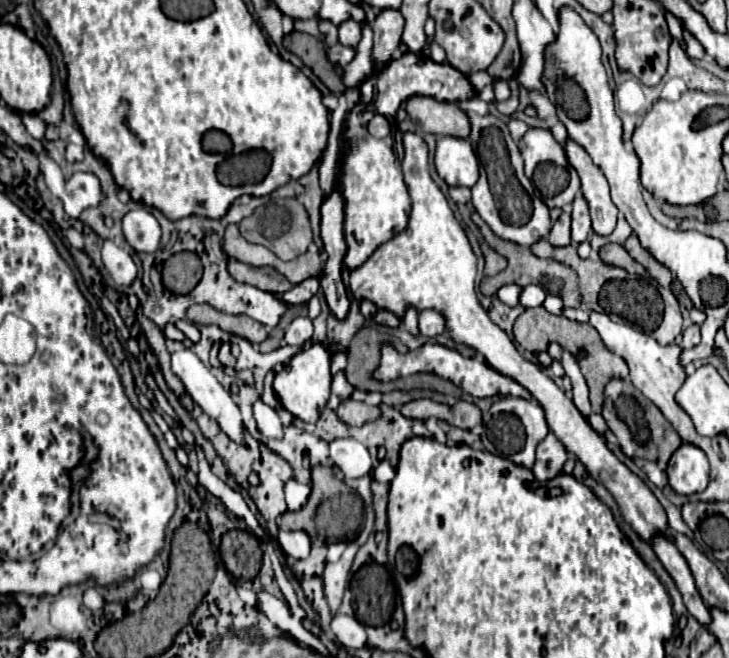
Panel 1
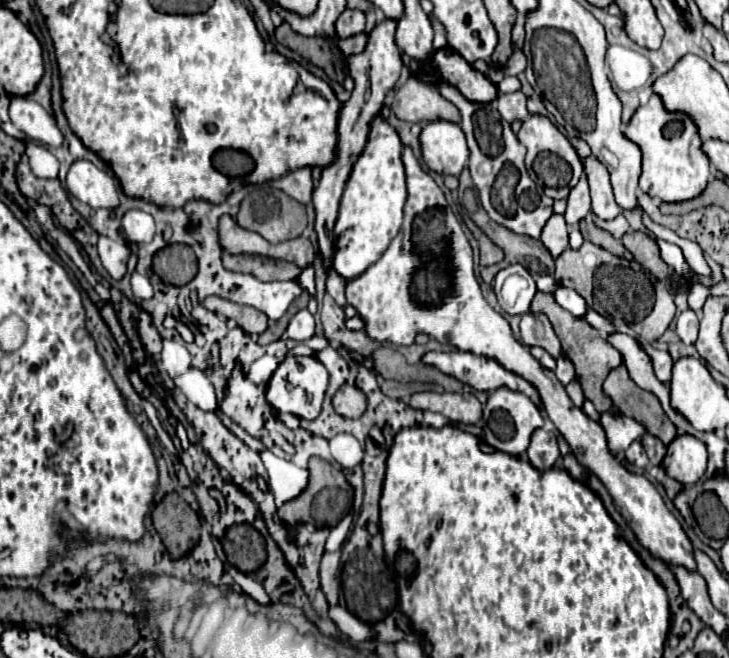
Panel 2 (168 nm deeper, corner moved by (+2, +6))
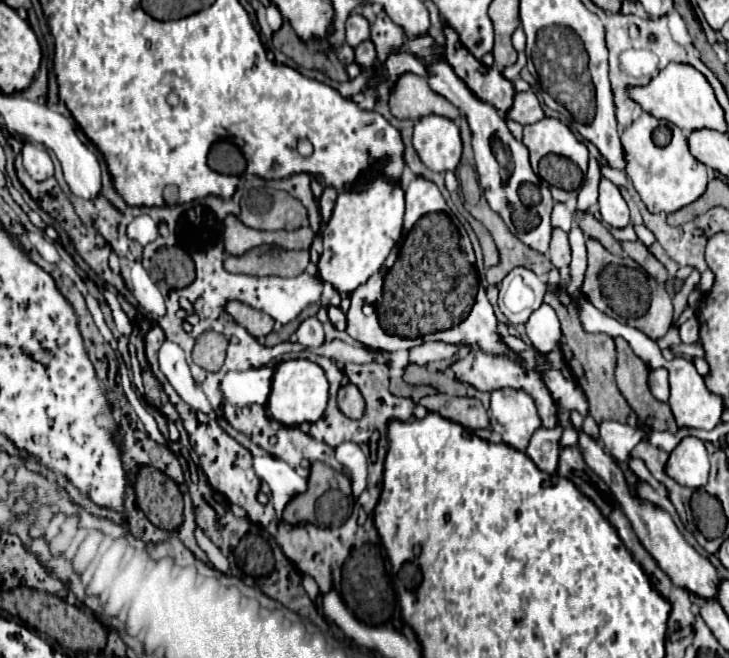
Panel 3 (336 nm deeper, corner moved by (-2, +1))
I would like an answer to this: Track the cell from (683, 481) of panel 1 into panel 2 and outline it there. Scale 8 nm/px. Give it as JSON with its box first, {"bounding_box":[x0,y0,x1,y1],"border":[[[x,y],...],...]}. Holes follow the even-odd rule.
{"bounding_box":[663,434,707,484],"border":[[[691,434],[677,436],[667,448],[663,468],[673,480],[681,484],[695,484],[707,470],[707,446]]]}

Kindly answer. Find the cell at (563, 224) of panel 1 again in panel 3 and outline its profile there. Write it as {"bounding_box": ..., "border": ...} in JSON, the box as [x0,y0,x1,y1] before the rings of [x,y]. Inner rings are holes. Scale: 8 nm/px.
{"bounding_box":[549,229,571,287],"border":[[[553,229],[551,247],[549,247],[549,261],[561,271],[561,285],[567,287],[571,249],[569,249],[569,241],[567,241],[567,233],[561,229]]]}

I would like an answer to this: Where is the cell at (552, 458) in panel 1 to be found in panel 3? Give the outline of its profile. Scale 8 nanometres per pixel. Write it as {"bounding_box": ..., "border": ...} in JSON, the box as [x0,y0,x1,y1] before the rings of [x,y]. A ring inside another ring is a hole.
{"bounding_box":[525,427,561,473],"border":[[[541,427],[533,433],[529,447],[525,449],[525,453],[531,457],[531,461],[545,473],[557,471],[559,437],[561,437],[561,427],[555,427],[555,429]]]}

